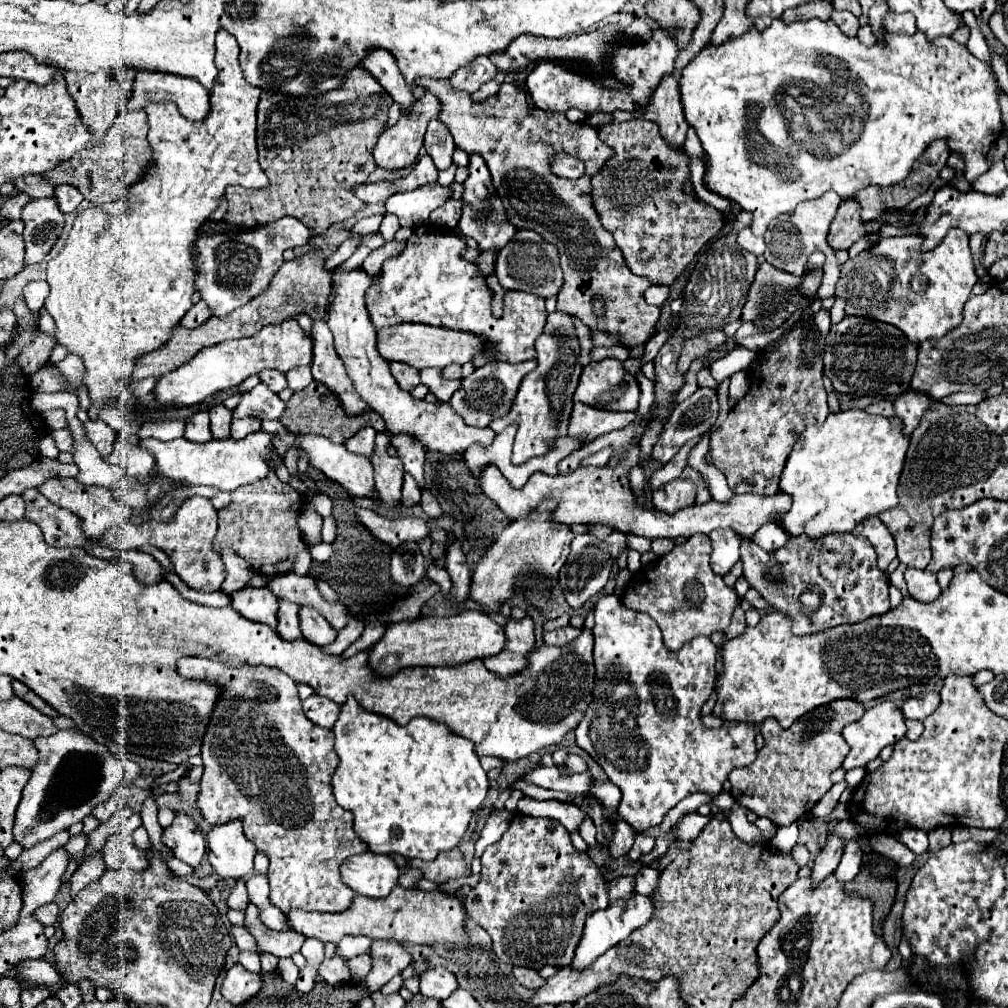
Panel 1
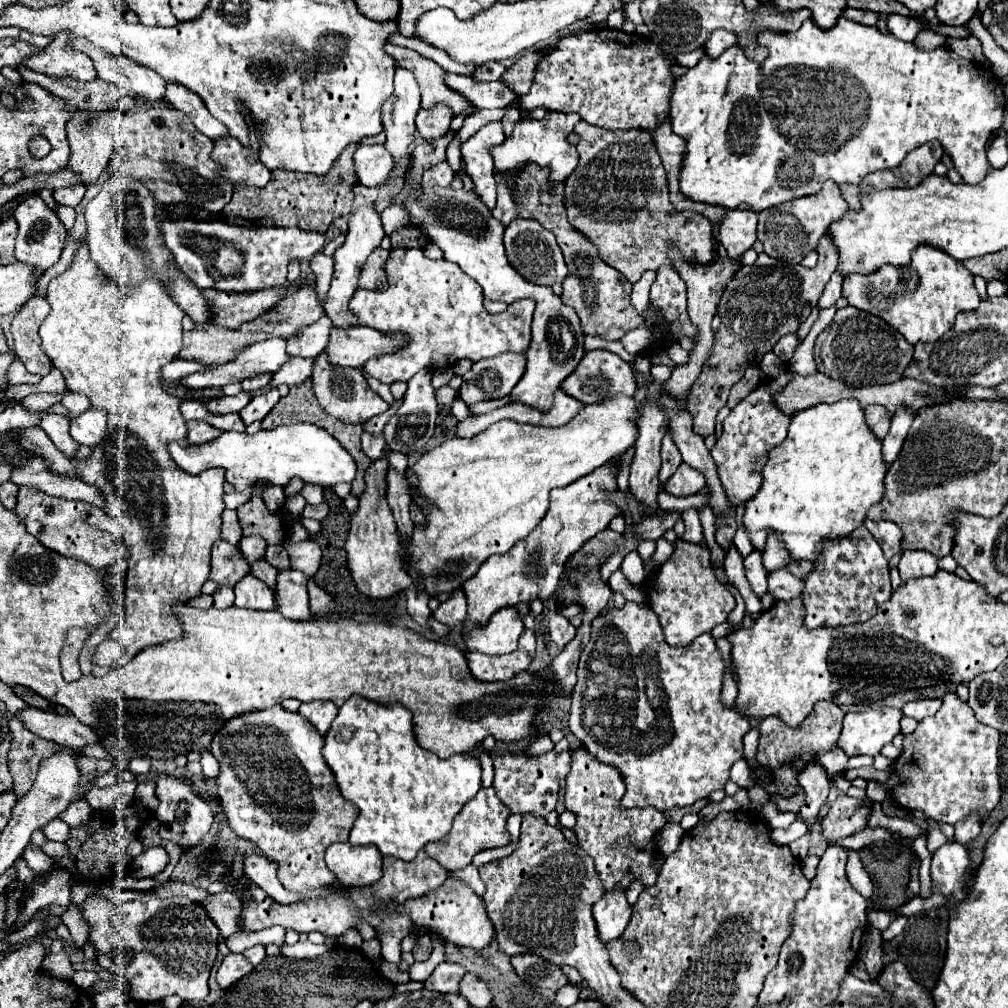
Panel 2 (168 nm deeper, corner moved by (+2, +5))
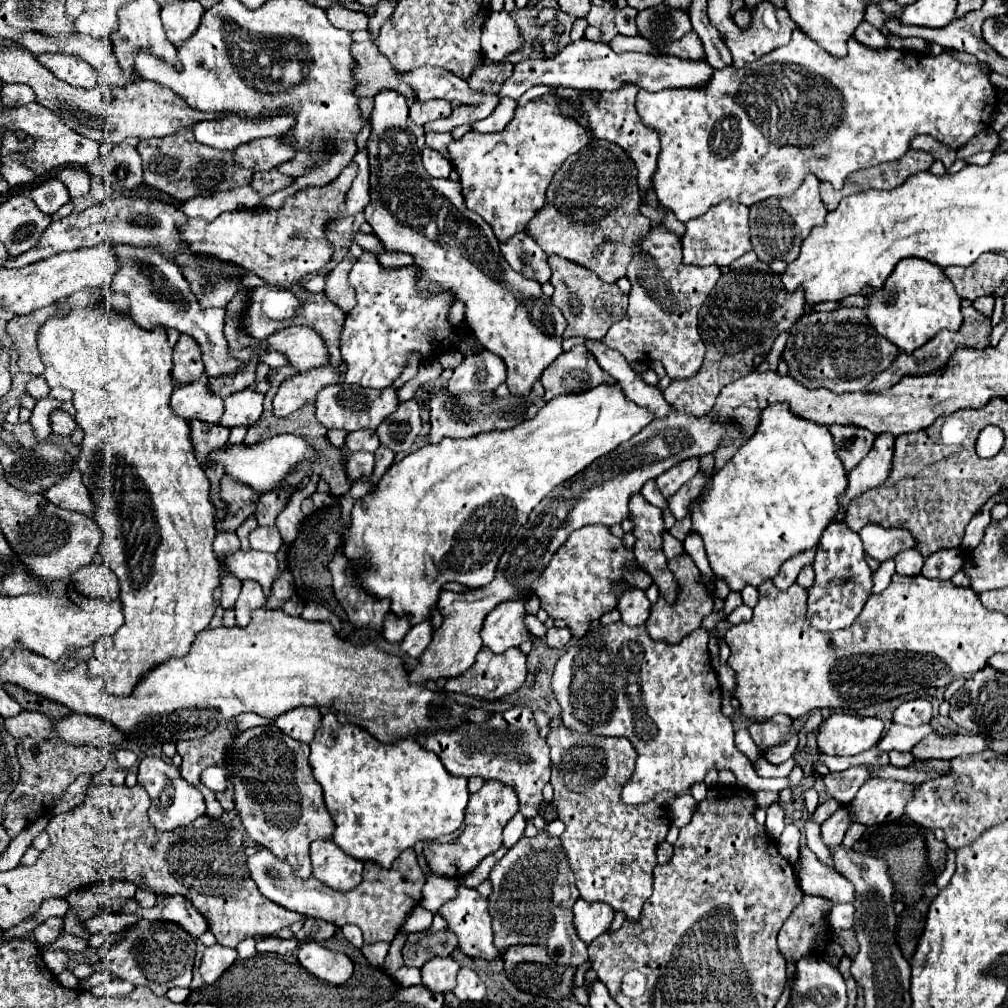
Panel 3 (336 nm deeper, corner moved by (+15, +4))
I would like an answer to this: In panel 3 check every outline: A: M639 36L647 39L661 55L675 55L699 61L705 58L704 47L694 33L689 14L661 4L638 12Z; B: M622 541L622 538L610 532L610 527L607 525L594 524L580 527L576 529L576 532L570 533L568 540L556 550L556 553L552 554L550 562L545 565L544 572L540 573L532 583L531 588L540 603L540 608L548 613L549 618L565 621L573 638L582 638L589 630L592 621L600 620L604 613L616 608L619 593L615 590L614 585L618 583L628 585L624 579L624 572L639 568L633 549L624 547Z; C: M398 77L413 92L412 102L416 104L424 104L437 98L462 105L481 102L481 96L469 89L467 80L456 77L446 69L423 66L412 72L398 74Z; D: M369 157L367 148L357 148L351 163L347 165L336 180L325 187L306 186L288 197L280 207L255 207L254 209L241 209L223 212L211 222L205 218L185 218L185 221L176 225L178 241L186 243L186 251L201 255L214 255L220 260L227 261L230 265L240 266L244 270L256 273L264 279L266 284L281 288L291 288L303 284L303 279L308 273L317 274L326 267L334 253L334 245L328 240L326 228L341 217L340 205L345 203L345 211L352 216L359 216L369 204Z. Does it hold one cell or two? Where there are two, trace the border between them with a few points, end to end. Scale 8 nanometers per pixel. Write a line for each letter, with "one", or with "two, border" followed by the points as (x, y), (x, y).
A: two, border (693, 30), (689, 30), (678, 40), (665, 44), (654, 43), (652, 45)
B: one
C: one
D: two, border (351, 162), (355, 164), (357, 173), (345, 194), (345, 200)

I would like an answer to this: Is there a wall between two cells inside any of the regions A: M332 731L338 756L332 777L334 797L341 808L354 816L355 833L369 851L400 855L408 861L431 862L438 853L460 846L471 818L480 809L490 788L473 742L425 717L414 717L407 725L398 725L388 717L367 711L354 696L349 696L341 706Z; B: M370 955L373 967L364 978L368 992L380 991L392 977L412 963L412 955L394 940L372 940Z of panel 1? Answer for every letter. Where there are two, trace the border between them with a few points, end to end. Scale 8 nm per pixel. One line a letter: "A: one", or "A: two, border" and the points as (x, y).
A: one
B: one

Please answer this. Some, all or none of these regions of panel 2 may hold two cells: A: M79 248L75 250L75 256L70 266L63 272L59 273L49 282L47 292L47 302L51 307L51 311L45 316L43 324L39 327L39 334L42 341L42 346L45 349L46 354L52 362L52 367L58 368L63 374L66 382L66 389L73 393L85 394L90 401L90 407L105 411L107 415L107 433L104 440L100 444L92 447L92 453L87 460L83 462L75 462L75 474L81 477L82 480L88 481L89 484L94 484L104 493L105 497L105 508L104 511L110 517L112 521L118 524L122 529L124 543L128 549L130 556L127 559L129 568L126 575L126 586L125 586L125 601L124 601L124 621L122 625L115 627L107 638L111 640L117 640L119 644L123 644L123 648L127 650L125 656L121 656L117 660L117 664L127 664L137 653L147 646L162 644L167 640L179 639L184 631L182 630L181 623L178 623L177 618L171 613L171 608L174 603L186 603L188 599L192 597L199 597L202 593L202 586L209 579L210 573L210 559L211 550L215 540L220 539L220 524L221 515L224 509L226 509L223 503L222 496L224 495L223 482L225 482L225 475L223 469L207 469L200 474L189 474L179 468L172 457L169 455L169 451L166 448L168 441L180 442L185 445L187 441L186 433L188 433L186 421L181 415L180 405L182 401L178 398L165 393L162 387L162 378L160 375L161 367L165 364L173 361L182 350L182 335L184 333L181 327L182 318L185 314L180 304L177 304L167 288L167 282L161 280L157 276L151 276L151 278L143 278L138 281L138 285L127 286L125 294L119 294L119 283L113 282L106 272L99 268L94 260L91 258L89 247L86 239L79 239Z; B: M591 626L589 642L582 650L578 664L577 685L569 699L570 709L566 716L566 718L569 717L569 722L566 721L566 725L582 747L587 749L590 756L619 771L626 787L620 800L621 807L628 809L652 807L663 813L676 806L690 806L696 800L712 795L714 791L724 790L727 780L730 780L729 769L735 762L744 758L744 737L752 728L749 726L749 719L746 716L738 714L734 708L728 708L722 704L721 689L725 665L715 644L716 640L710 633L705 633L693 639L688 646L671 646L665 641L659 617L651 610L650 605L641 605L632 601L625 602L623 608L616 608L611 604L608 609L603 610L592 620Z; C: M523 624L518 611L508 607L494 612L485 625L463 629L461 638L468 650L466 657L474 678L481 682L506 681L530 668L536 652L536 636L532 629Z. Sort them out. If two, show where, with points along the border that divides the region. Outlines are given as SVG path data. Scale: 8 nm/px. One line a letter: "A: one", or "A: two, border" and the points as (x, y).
A: one
B: one
C: two, border (524, 627), (518, 636), (516, 647), (509, 653), (489, 655), (477, 651), (467, 651)

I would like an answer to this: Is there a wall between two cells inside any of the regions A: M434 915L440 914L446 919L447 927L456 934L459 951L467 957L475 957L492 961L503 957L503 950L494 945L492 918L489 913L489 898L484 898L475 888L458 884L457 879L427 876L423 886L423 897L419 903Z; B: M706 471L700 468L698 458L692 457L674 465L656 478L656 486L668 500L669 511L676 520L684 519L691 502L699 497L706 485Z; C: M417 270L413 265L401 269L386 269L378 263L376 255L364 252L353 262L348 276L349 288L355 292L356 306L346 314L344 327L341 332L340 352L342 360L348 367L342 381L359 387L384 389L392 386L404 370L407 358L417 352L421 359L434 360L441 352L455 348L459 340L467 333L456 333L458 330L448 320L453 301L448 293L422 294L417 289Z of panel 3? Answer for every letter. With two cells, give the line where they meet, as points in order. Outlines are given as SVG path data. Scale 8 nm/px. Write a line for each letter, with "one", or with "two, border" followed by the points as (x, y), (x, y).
A: two, border (459, 885), (456, 889), (455, 897), (448, 900), (438, 910), (439, 913)
B: two, border (700, 469), (683, 485), (667, 499)
C: one

